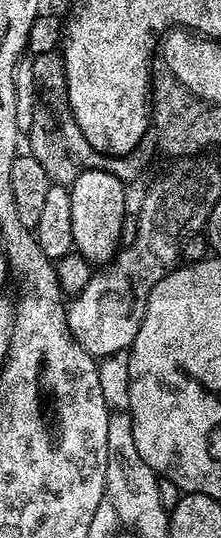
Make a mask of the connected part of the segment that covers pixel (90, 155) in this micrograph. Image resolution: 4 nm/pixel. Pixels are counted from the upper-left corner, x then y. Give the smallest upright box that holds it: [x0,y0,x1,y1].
[29,52,142,186]

